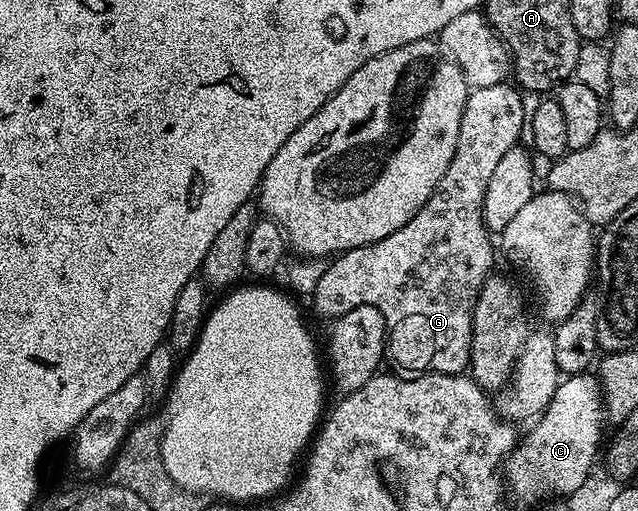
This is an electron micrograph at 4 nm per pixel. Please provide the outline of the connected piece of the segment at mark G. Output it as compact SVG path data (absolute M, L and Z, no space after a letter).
M502 83L495 87L479 87L472 90L467 99L467 103L463 107L463 117L459 123L459 139L455 143L455 155L451 159L451 163L447 167L447 171L443 175L443 179L437 185L437 189L427 199L427 203L420 211L413 216L403 227L399 227L399 231L395 231L391 235L387 235L387 239L379 239L370 245L364 245L358 249L349 249L346 253L334 256L332 260L324 266L319 281L315 284L312 291L311 300L313 305L328 319L336 319L347 315L347 311L351 311L355 307L375 307L383 315L385 320L385 331L387 340L385 343L384 360L390 365L394 374L400 375L406 379L423 373L455 373L464 374L469 367L469 352L473 346L473 308L477 302L479 291L483 287L483 283L494 272L493 269L493 249L495 253L495 245L491 240L491 234L485 227L483 219L483 195L487 191L487 183L491 179L491 175L495 171L499 159L503 159L503 155L507 155L507 151L511 151L511 147L518 144L523 137L523 130L527 125L527 118L523 113L523 105L521 103L522 94L518 92L512 84Z

